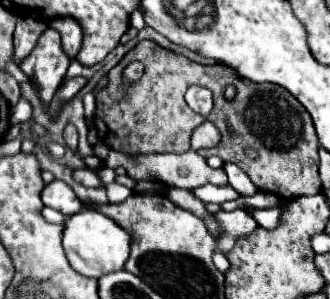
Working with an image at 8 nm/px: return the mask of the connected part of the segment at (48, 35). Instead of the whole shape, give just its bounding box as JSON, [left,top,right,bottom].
[19,27,69,105]

